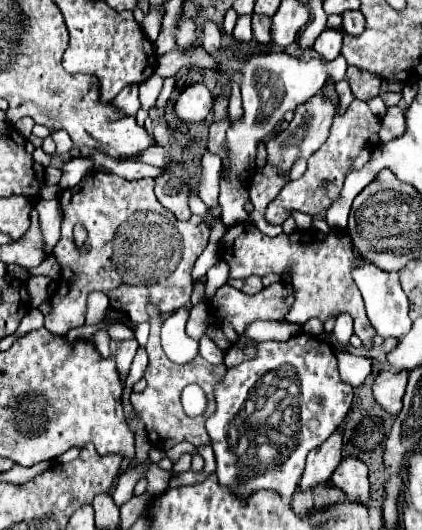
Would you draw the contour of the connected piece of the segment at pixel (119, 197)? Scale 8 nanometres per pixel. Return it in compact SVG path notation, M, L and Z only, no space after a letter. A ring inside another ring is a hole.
M92 170L86 174L86 178L80 180L74 188L68 188L60 194L60 206L62 206L62 238L58 246L54 248L54 256L60 262L60 282L58 290L52 296L52 312L46 316L44 326L58 336L64 336L70 324L84 324L86 314L86 300L90 292L104 292L110 298L110 310L118 310L128 314L132 322L148 322L146 306L154 302L158 306L160 314L172 314L180 306L190 306L190 294L192 294L192 268L196 258L204 252L208 244L210 230L204 224L204 220L196 214L190 216L190 220L182 222L174 218L154 196L154 180L142 178L142 180L126 180L116 174ZM76 224L82 224L88 232L88 238L82 246L82 250L76 248L72 228ZM106 240L112 240L114 250L112 256L106 258Z

